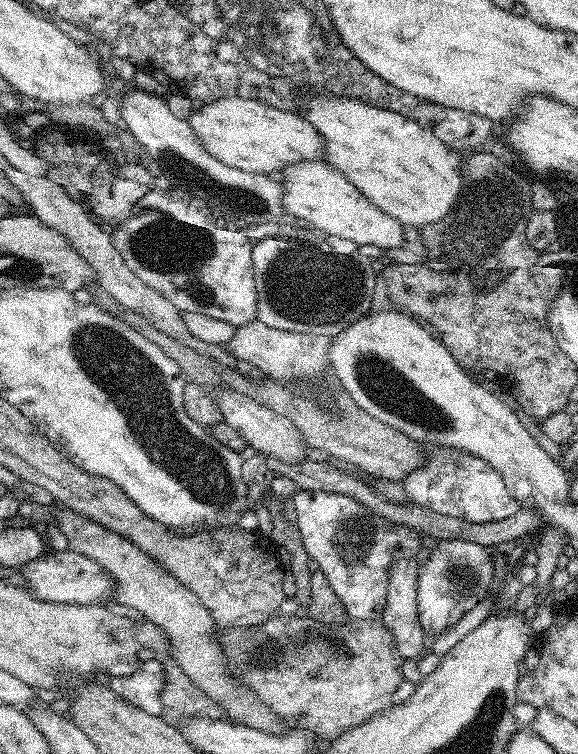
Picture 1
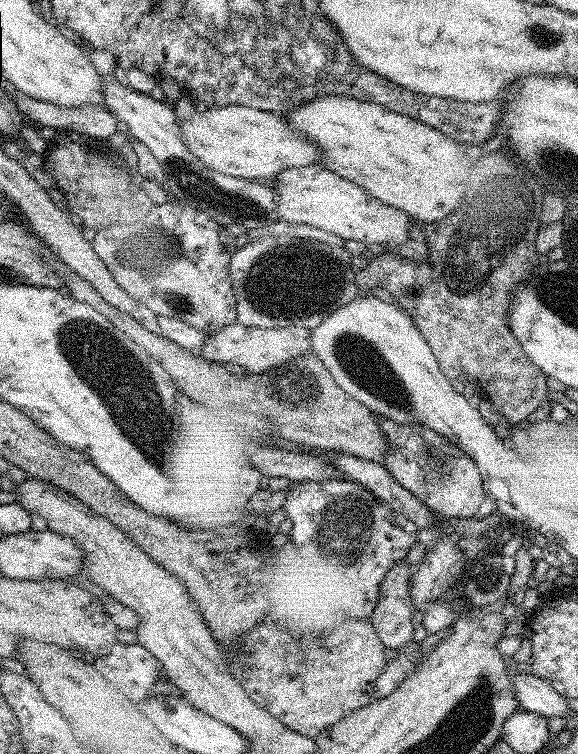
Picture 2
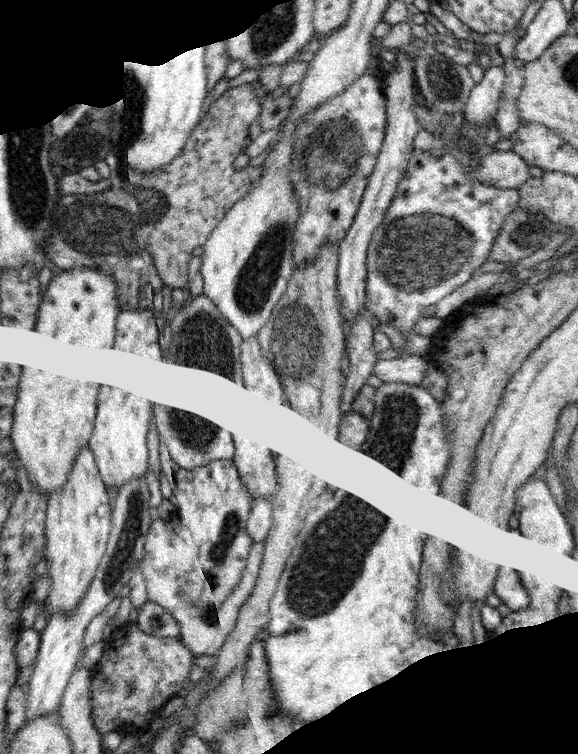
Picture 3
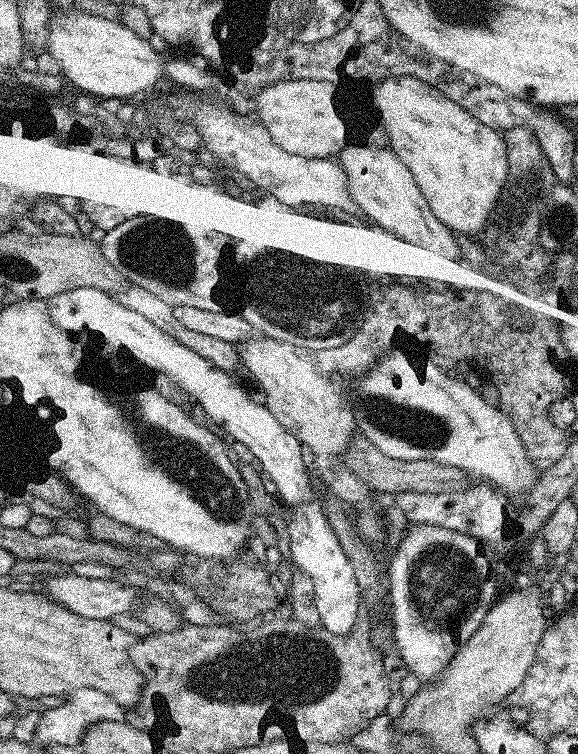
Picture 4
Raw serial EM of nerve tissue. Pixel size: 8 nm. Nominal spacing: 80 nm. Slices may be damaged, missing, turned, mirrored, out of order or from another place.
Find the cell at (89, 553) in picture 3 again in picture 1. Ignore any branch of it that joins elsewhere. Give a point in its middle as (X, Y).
(242, 132)

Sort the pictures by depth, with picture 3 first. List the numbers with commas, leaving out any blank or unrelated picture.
3, 2, 1, 4

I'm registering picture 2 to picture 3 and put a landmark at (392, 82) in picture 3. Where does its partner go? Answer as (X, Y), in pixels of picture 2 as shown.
(486, 529)

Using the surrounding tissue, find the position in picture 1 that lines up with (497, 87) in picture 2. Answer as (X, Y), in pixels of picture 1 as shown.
(478, 93)

